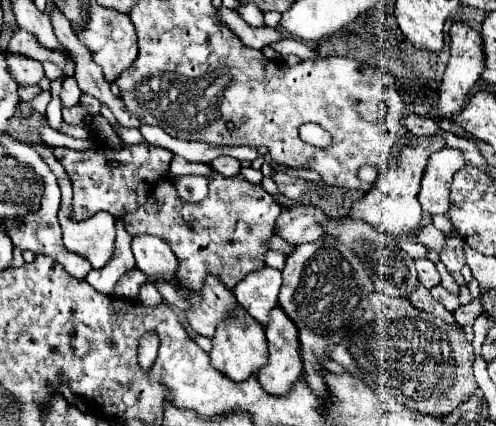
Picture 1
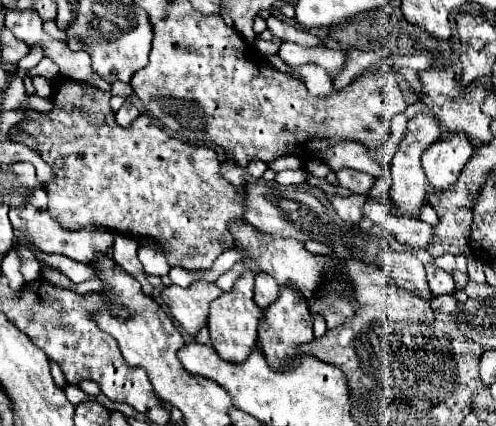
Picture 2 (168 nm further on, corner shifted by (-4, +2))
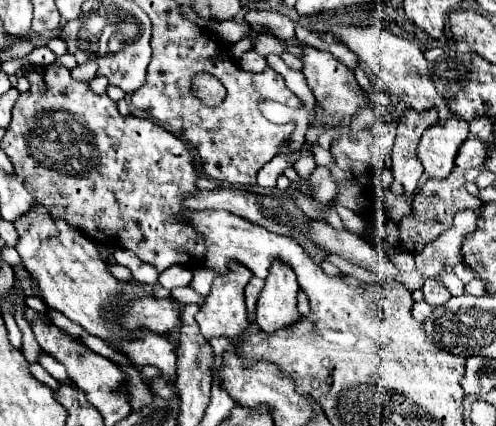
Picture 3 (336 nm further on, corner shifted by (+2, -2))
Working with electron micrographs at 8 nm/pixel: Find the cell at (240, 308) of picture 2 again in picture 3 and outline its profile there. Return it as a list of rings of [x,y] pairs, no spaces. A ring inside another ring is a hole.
[[[229,263],[229,273],[219,275],[213,281],[211,293],[205,299],[205,305],[199,309],[197,313],[197,323],[201,327],[201,335],[205,339],[213,339],[213,337],[239,337],[247,327],[249,327],[249,317],[247,317],[247,309],[245,309],[245,299],[243,299],[243,289],[249,283],[249,279],[253,277],[253,273],[243,267],[241,263]]]

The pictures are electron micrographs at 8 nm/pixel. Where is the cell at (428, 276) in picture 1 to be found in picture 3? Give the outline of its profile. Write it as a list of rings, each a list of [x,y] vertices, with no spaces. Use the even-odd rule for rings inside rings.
[[[427,279],[421,287],[425,301],[431,305],[445,305],[451,299],[451,293],[445,285],[441,285],[437,279]]]

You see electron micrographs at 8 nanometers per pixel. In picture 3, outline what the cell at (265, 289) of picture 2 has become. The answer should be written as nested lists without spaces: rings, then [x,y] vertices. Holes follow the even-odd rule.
[[[253,277],[253,279],[247,283],[247,287],[245,287],[245,301],[247,301],[247,313],[249,313],[249,317],[255,315],[255,303],[257,303],[257,299],[259,299],[259,295],[261,295],[263,285],[265,285],[263,279]]]

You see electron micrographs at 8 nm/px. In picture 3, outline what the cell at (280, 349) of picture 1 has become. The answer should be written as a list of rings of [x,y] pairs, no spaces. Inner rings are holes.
[[[273,261],[257,301],[255,323],[261,331],[273,333],[299,321],[301,315],[297,311],[297,291],[299,285],[291,267],[281,261]]]

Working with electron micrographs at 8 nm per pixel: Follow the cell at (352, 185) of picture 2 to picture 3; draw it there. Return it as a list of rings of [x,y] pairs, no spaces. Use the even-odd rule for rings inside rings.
[[[317,167],[309,181],[313,185],[313,197],[323,205],[329,205],[339,193],[339,185],[327,167]]]

